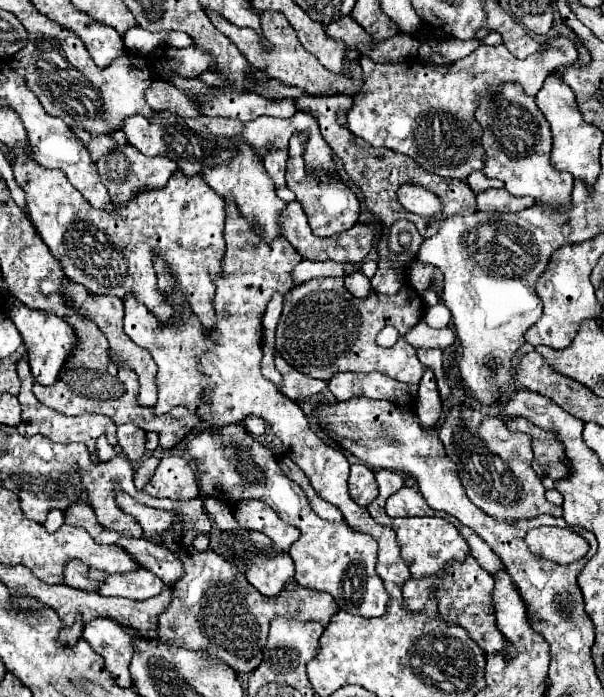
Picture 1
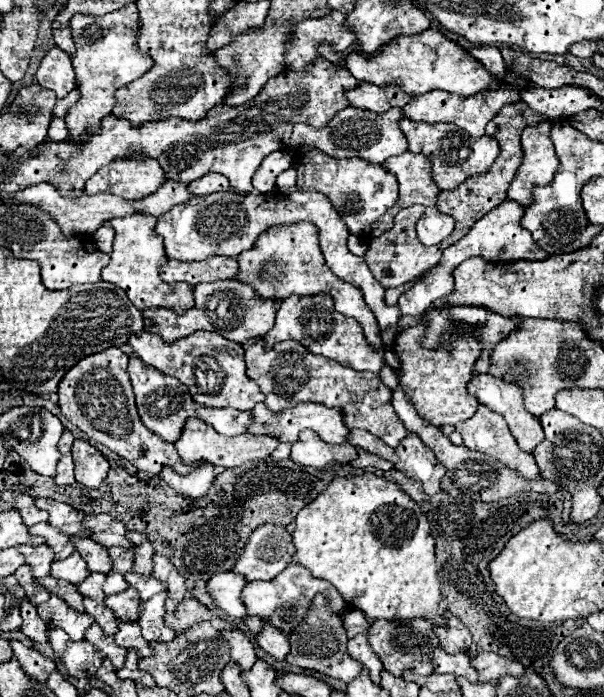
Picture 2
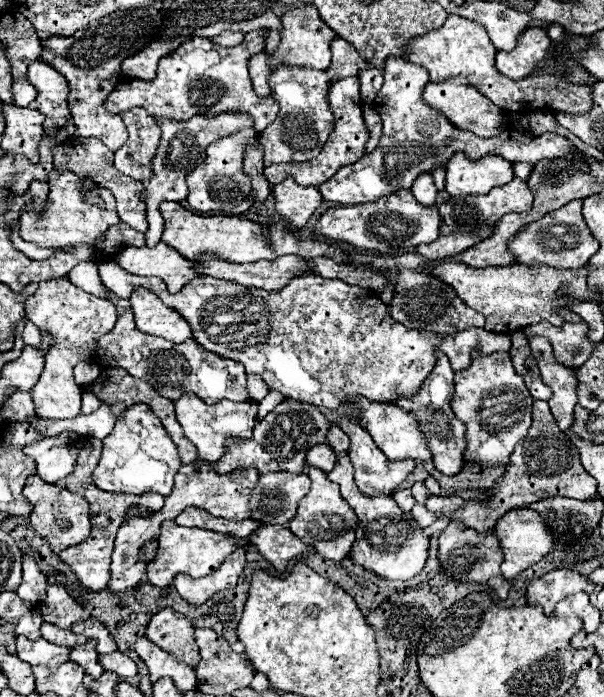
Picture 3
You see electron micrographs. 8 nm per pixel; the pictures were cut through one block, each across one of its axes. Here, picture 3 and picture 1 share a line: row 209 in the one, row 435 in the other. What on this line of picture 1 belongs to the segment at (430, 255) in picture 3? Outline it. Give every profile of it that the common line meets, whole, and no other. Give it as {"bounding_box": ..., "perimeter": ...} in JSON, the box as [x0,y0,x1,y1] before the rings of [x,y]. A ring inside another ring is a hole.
{"bounding_box":[440,406,562,520],"perimeter":[[[454,406],[440,428],[440,440],[448,458],[458,464],[458,476],[468,498],[496,520],[532,518],[540,514],[562,516],[562,508],[546,500],[546,490],[530,466],[530,436],[526,432],[510,432],[504,418],[486,416],[470,406]]]}

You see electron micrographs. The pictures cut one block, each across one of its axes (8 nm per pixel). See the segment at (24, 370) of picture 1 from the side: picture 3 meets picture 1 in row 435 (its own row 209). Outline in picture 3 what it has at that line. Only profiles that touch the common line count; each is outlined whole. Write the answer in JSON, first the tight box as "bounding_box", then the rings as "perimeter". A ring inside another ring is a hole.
{"bounding_box":[20,170,120,248],"perimeter":[[[53,170],[47,182],[49,194],[44,210],[36,214],[30,204],[22,210],[20,236],[26,242],[34,242],[38,246],[50,246],[50,248],[60,244],[90,244],[90,240],[96,240],[102,232],[106,232],[106,228],[120,222],[116,206],[114,206],[114,196],[108,190],[96,186],[90,178],[81,178],[68,170]],[[90,188],[98,190],[96,194],[102,198],[102,204],[106,206],[104,210],[98,208],[98,204],[88,204],[84,200],[84,190],[90,190]]]}

